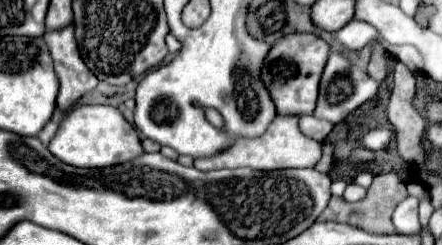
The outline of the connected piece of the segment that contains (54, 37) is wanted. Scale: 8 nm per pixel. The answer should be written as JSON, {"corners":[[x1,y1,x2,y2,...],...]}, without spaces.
{"corners":[[73,25,63,27,61,31,47,33,45,41,49,43,49,51,55,61,55,73,61,83,57,107,63,113,67,113,85,93,97,87,99,79,87,69,87,65,79,55,79,49,73,37]]}

